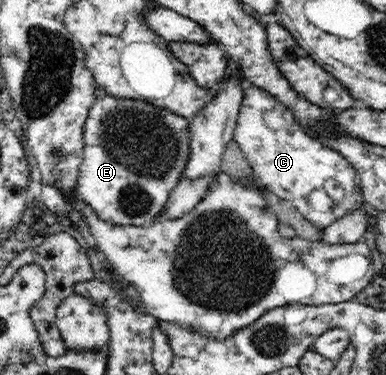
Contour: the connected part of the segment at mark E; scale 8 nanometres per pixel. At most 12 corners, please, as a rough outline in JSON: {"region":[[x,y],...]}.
{"region":[[97,87],[78,196],[108,222],[162,220],[188,117]]}

